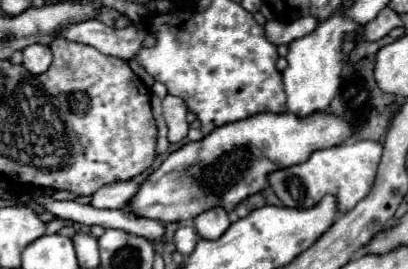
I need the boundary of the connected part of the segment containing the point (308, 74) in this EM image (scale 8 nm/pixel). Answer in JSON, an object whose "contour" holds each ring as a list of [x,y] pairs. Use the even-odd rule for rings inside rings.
{"contour":[[[330,16],[320,22],[318,28],[302,38],[296,38],[288,44],[288,68],[282,72],[284,90],[288,96],[288,112],[304,118],[318,110],[326,110],[340,88],[340,70],[342,70],[342,44],[348,32],[360,28],[346,16]]]}

